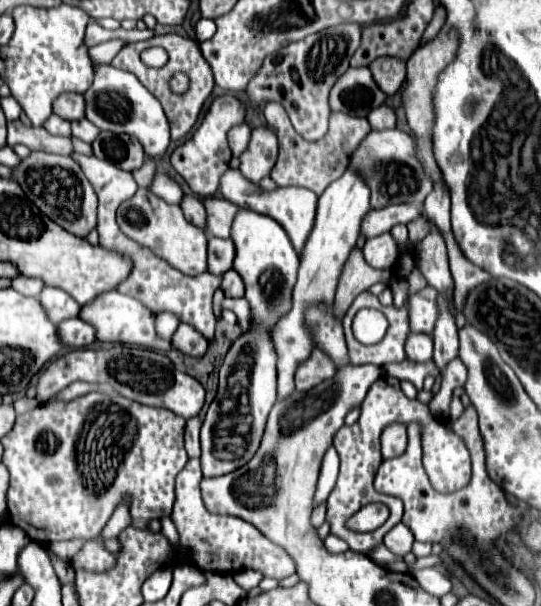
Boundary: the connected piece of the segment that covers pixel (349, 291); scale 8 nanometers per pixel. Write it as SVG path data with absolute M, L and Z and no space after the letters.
M354 249L344 265L340 283L338 283L338 291L336 291L336 301L334 301L334 309L338 309L338 317L344 317L348 307L352 305L352 301L356 299L356 295L360 295L362 291L366 291L368 287L372 287L378 281L388 283L392 279L392 271L378 271L378 269L370 269L370 265L366 265L362 251Z

